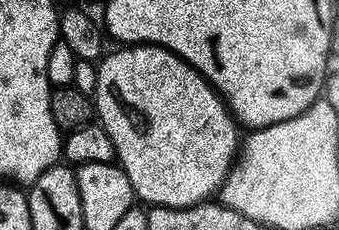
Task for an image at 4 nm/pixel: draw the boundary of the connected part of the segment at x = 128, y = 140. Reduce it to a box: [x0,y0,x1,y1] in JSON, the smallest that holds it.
[94,44,242,208]

